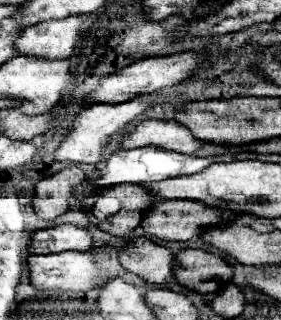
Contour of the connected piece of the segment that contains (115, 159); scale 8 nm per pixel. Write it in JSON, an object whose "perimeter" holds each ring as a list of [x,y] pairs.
{"perimeter":[[[146,146],[146,148],[134,148],[134,150],[118,150],[114,152],[108,160],[106,166],[100,170],[98,178],[90,180],[90,184],[108,188],[114,184],[142,184],[142,182],[158,182],[166,180],[172,176],[182,176],[182,174],[196,174],[202,172],[206,166],[212,162],[230,162],[234,160],[232,154],[222,154],[222,156],[210,156],[210,158],[196,158],[196,156],[186,156],[170,150],[162,150],[156,146]]]}

